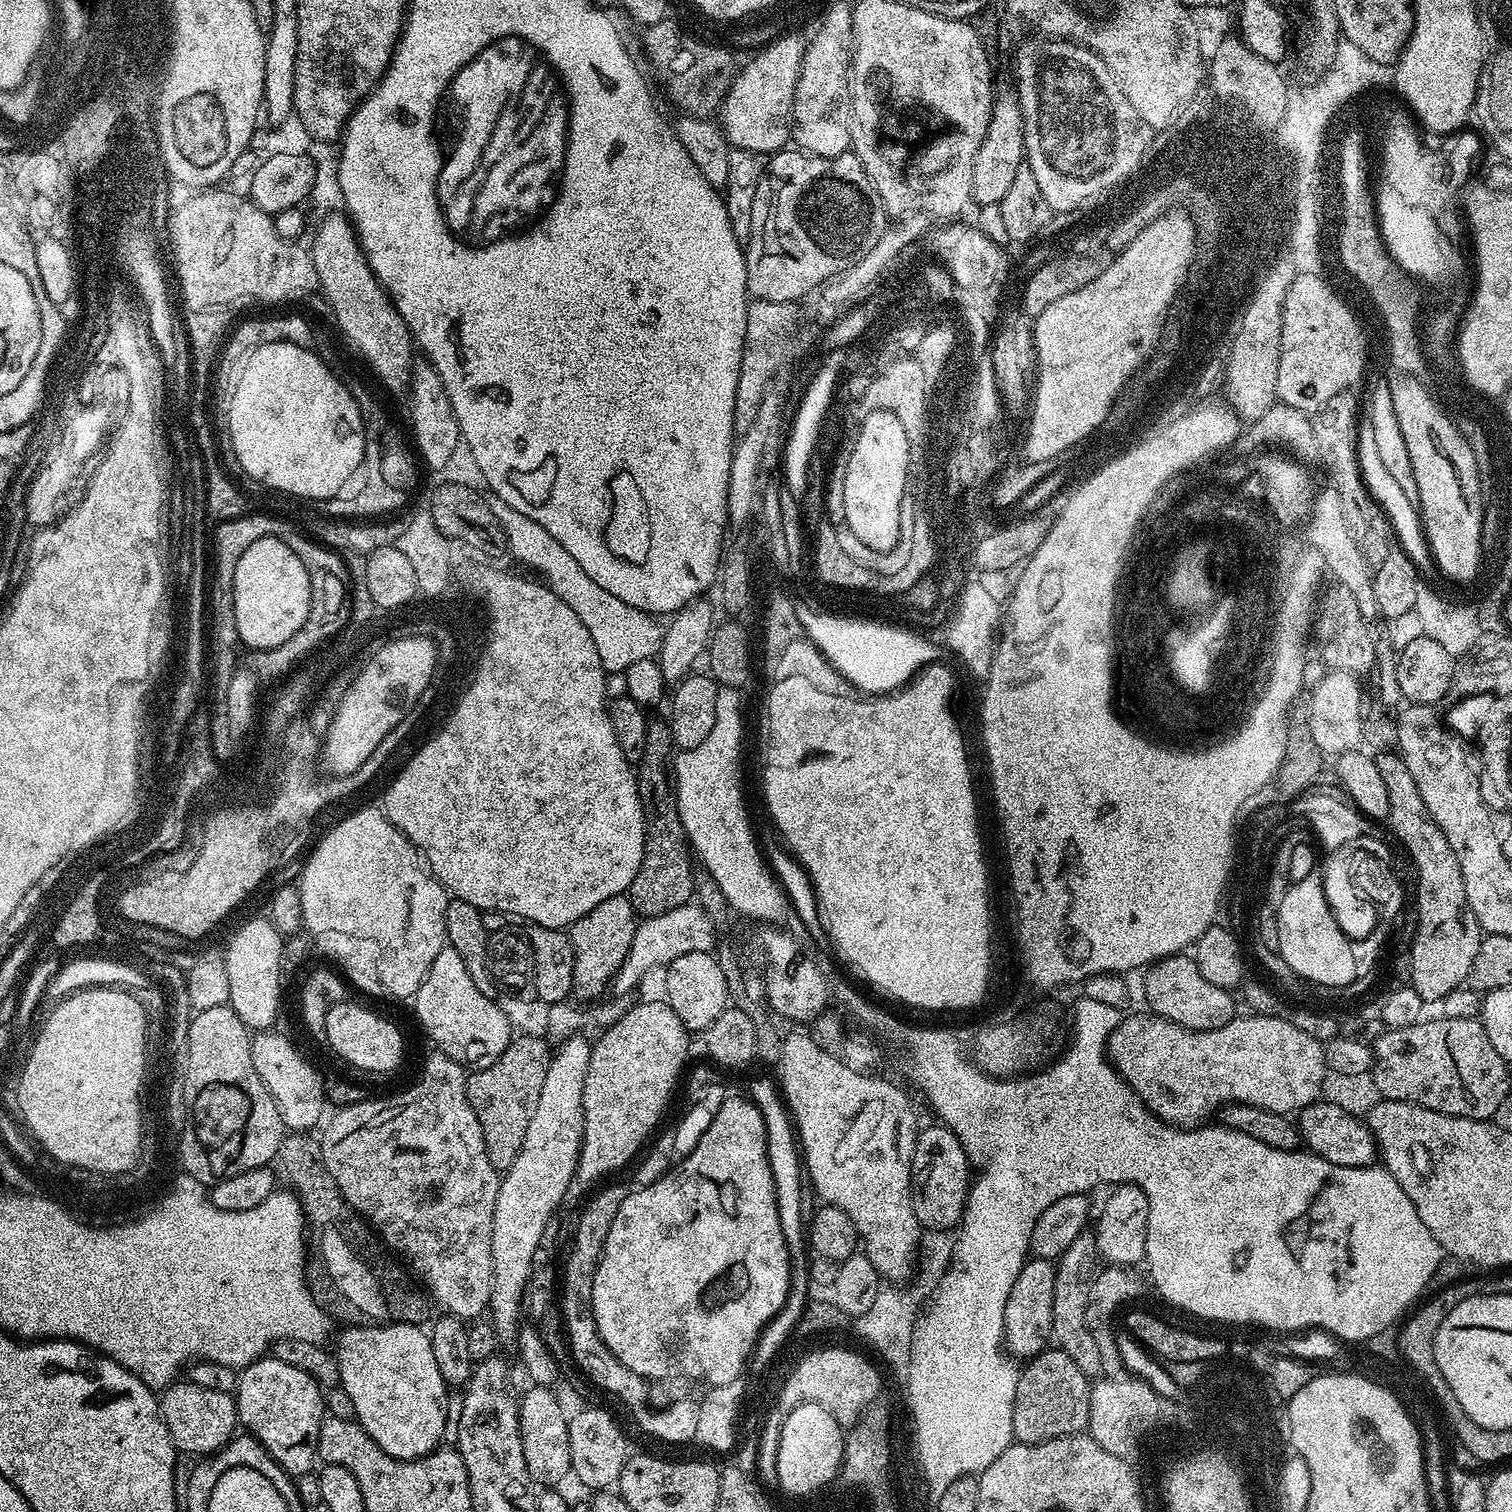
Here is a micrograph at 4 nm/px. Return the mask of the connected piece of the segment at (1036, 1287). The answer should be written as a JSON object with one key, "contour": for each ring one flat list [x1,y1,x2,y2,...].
{"contour":[[1031,1257,1025,1261,1023,1270,1014,1282,1004,1311,1004,1324,1007,1349,1017,1357,1030,1358,1036,1355,1047,1347,1051,1339,1056,1269,1057,1265,1053,1260]]}

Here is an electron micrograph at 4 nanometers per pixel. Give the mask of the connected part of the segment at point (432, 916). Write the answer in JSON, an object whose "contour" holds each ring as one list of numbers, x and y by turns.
{"contour":[[381,807,353,811,346,824,336,832,325,831,323,836,307,860,298,883,303,927,336,928,378,938,378,950,382,946,382,970,378,966,378,978,362,978,358,990,376,998,415,997,430,966,447,943,445,920,450,899,447,888,429,872,420,853]]}

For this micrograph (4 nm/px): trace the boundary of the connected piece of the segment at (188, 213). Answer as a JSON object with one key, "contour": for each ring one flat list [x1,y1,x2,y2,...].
{"contour":[[219,186,203,193,200,199,193,200,192,204,188,204,187,208,182,208,173,220,172,235,176,246,175,261,180,268,178,288,180,292,184,291,185,305,189,309,206,308,213,304,228,306,228,304,234,303,235,300,246,299,247,296,252,300,265,300,268,304,280,304,283,300,300,300,303,296,310,295,312,291,315,293,319,289,320,283,318,282,318,270,314,270,311,251,305,245,303,248,303,243,282,238,282,234,278,234,278,230,274,226,272,216,267,212,263,212,247,195,239,196,236,192,223,192,223,190,224,188]]}

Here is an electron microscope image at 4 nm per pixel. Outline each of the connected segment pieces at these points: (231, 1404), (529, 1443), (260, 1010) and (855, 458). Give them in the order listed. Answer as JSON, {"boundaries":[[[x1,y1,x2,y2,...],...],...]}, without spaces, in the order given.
{"boundaries":[[[173,1382,163,1389,159,1397,161,1418,177,1450,189,1452,193,1458,209,1457,237,1435,238,1417,233,1393,222,1394,191,1382,180,1383]],[[532,1386,519,1401,520,1433,522,1434,522,1454,526,1457,526,1470,530,1470,530,1478,540,1486,560,1486,564,1479,569,1479,572,1463,570,1462,570,1430,569,1413,564,1413,562,1405,556,1401,553,1389,548,1386]],[[267,918,248,920,235,929,231,939,231,952,223,953,226,975,230,978,229,1005,252,1030,273,1027,280,1012,280,966,284,940,279,930]],[[881,408,868,412,868,417,858,430,854,452,846,467,844,520,846,528,865,544,869,553,890,551,899,540,899,504,907,482,907,464,910,459,910,443,902,423,894,414]]]}

